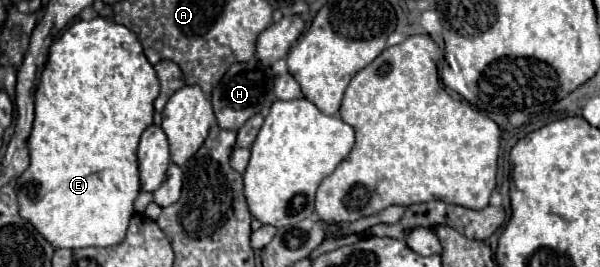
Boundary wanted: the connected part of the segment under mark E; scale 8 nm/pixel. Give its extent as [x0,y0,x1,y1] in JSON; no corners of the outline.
[17,17,159,249]

